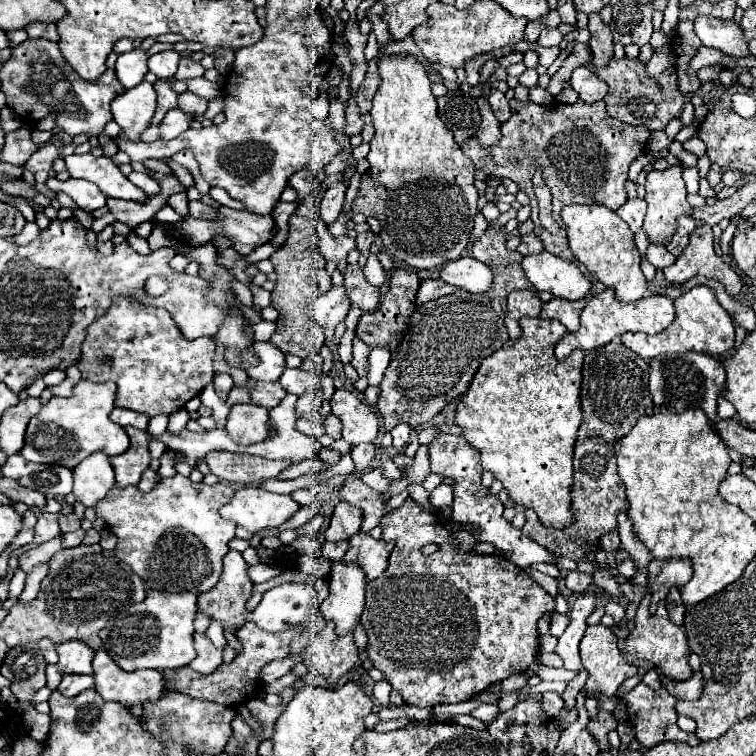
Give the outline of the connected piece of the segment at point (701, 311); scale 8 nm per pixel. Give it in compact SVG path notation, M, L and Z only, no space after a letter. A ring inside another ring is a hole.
M696 285L676 299L676 319L672 321L670 327L666 327L658 335L624 333L622 343L634 353L638 353L642 359L652 359L662 353L686 353L686 351L720 357L734 347L734 323L732 317L724 311L724 307L716 301L714 291L706 285Z

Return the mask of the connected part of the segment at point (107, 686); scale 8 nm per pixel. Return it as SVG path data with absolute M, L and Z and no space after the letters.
M104 649L96 651L96 657L92 661L94 665L94 681L96 691L106 697L106 701L120 701L126 709L134 705L154 703L158 701L166 689L168 683L162 675L162 671L144 669L144 671L124 671L120 669Z

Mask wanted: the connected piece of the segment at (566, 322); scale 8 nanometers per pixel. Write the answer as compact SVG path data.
M590 295L580 299L580 301L564 301L554 297L552 301L544 303L544 309L540 313L542 319L556 319L560 321L568 331L578 329L578 321L580 321L580 313L584 309L584 305L590 301Z

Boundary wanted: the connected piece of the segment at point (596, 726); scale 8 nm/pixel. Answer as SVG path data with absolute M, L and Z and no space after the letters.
M598 709L598 715L594 719L590 719L588 723L588 729L590 729L590 735L594 737L596 745L600 751L606 751L610 749L610 743L608 743L608 733L614 731L618 727L616 719L612 713L606 713L604 709Z

